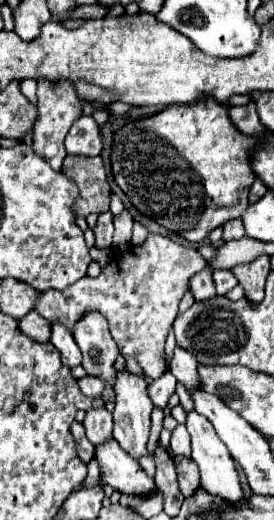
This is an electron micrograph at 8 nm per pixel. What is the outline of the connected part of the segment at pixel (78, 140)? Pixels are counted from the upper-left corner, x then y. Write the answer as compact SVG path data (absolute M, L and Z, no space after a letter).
M81 115L69 129L65 137L65 151L67 155L85 155L85 157L97 157L101 155L103 143L99 135L99 127L93 117Z

